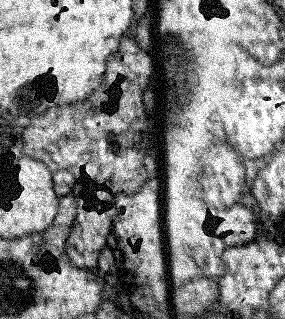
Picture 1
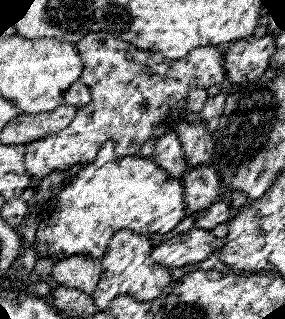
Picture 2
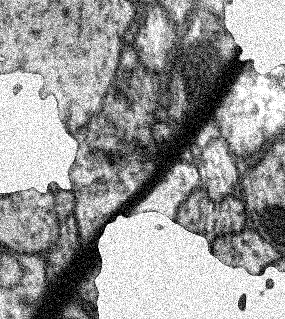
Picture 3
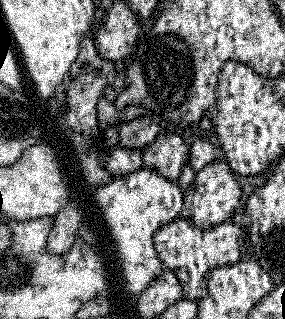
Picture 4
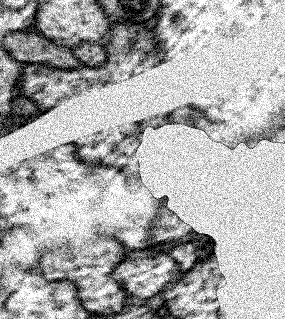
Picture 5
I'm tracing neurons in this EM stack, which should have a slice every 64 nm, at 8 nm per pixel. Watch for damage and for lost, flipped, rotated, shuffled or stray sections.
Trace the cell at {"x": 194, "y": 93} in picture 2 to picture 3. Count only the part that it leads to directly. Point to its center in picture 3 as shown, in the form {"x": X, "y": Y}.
{"x": 163, "y": 132}

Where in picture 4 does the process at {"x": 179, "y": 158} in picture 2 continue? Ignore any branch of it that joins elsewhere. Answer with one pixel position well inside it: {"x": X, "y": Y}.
{"x": 122, "y": 162}

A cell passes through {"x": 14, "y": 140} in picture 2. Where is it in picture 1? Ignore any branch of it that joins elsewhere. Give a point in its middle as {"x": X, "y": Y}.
{"x": 54, "y": 241}

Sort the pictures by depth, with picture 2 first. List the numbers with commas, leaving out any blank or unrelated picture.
2, 1, 4, 3, 5

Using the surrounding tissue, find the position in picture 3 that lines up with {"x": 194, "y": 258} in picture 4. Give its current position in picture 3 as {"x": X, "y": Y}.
{"x": 205, "y": 224}

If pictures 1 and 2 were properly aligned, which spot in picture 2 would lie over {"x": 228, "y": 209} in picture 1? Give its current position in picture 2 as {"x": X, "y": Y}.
{"x": 158, "y": 268}

